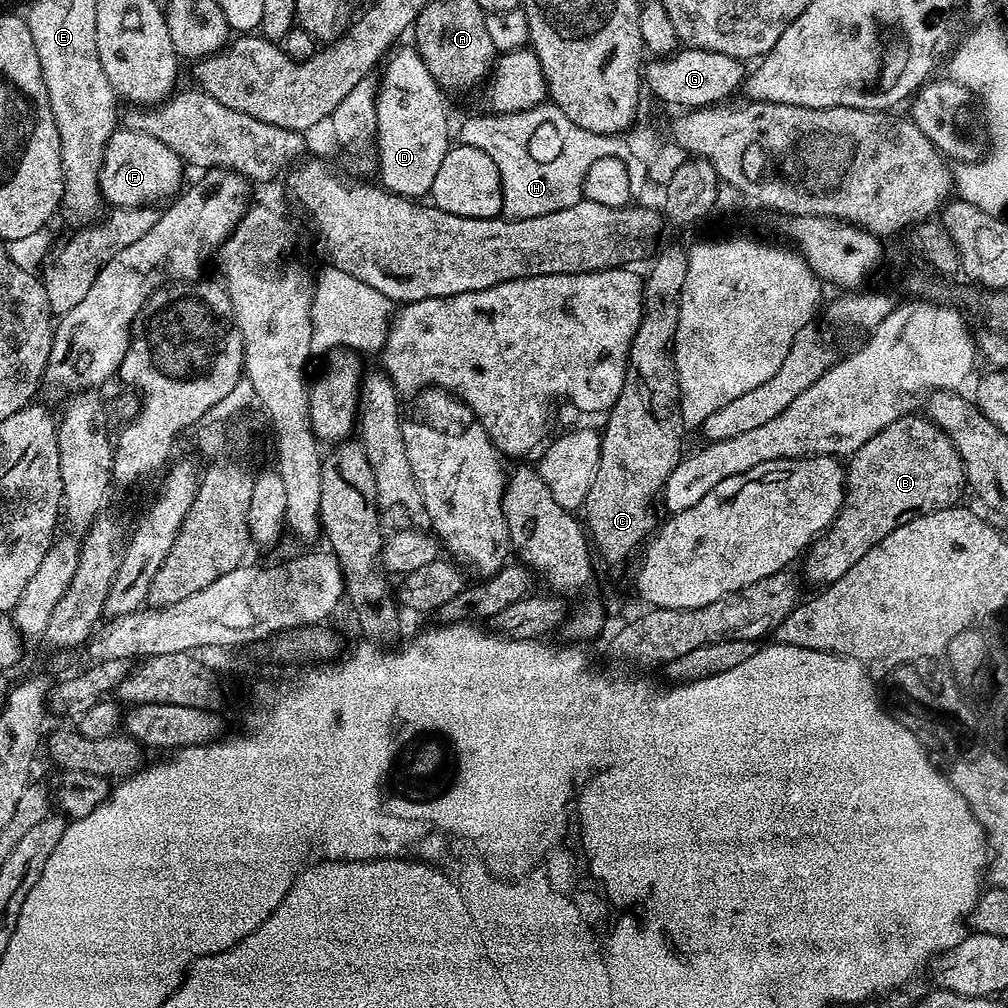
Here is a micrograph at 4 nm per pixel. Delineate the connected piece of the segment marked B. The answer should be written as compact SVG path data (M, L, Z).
M905 414L890 422L880 433L872 438L857 452L850 456L846 464L844 477L844 501L840 507L840 513L834 518L834 522L826 531L820 533L812 541L803 557L803 579L808 579L816 586L827 586L838 582L866 550L878 546L886 534L894 531L898 525L914 519L934 510L951 508L957 503L960 491L966 488L964 464L960 460L960 454L955 448L955 443L943 432L938 425L932 423L923 415Z

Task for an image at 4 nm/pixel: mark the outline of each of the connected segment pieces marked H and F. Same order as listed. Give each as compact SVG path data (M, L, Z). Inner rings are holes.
M545 102L536 108L531 108L525 112L505 112L503 114L487 114L488 116L472 116L460 128L459 143L469 144L472 147L483 148L486 154L492 156L494 162L499 165L500 171L505 177L512 176L512 189L509 187L506 192L506 212L513 220L525 220L534 218L542 214L557 212L563 208L569 208L579 203L584 198L584 180L594 164L603 154L610 153L619 158L627 166L627 173L630 174L633 187L640 187L641 182L647 181L647 170L644 162L640 158L634 158L630 148L626 146L619 135L602 136L593 132L583 130L580 126L574 126L558 110L555 104ZM543 124L553 124L556 128L561 128L560 136L564 141L560 144L560 153L553 160L535 160L532 152L528 149L528 143L532 140L532 135L539 130Z
M117 130L104 151L104 164L100 167L100 194L107 203L109 200L109 205L117 208L152 206L157 203L155 200L167 201L181 191L185 183L184 171L184 161L170 150L170 146L158 142L158 138L150 138L150 134L145 132Z

